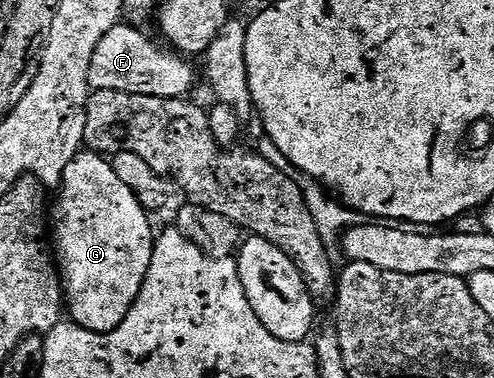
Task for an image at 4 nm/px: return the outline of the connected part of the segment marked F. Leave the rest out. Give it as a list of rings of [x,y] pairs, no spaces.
[[[118,24],[102,38],[99,46],[95,46],[89,71],[90,89],[119,90],[176,100],[188,97],[193,88],[193,68],[189,65],[192,63],[176,51],[160,52],[139,29],[128,28],[127,24]]]

